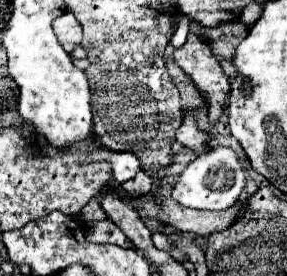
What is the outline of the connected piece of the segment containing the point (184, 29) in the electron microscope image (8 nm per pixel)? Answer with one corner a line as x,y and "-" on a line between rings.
184,17
180,20
170,42
173,46
182,46
185,43
189,33
190,22
191,19
189,17

